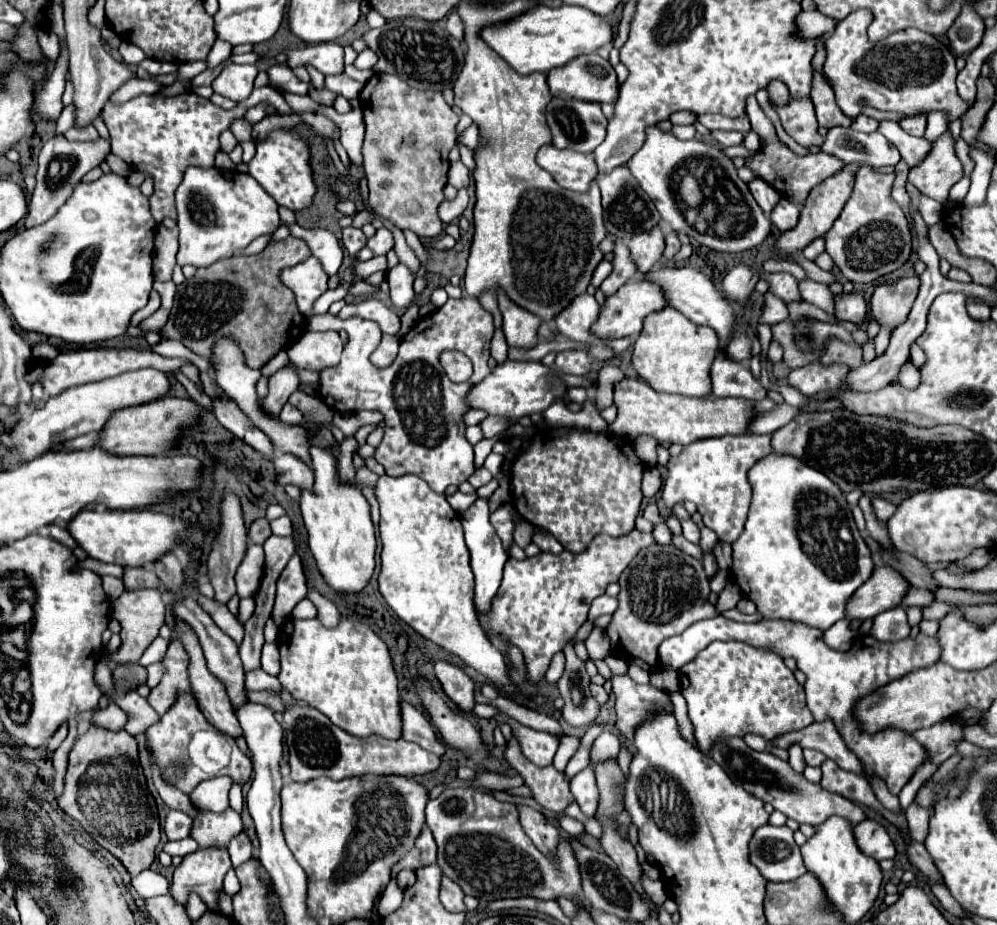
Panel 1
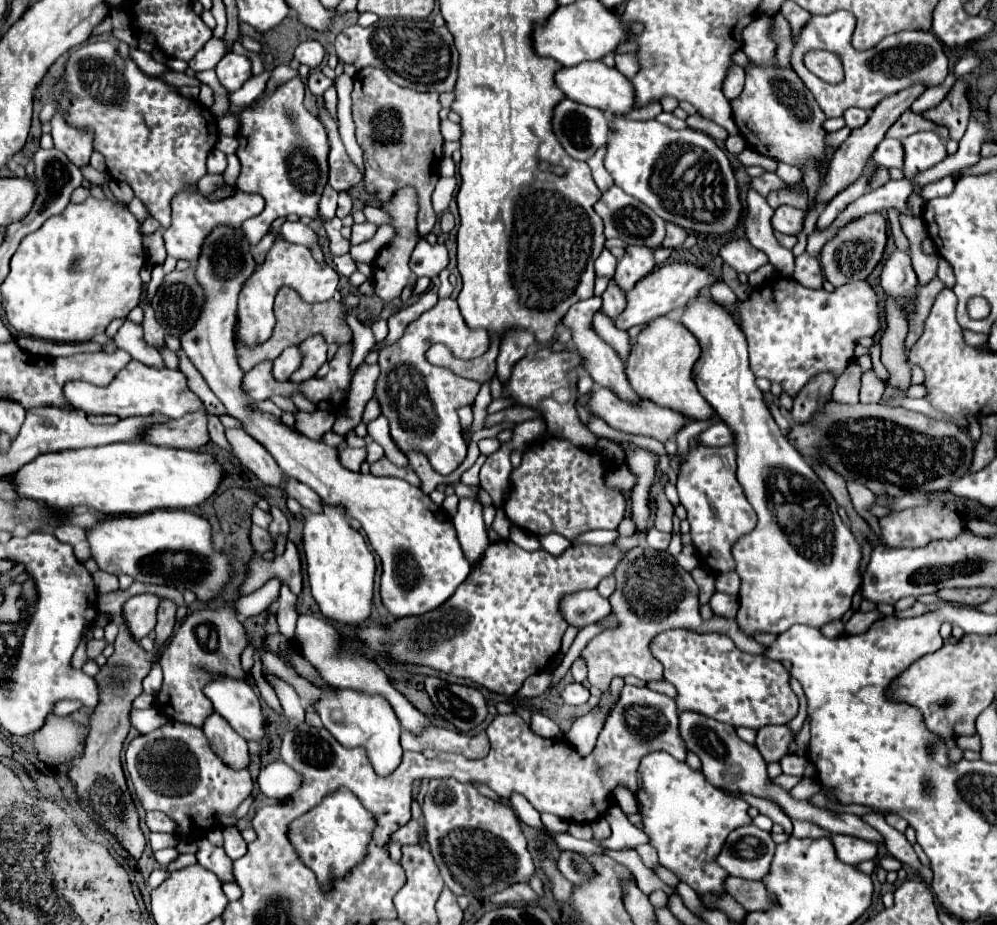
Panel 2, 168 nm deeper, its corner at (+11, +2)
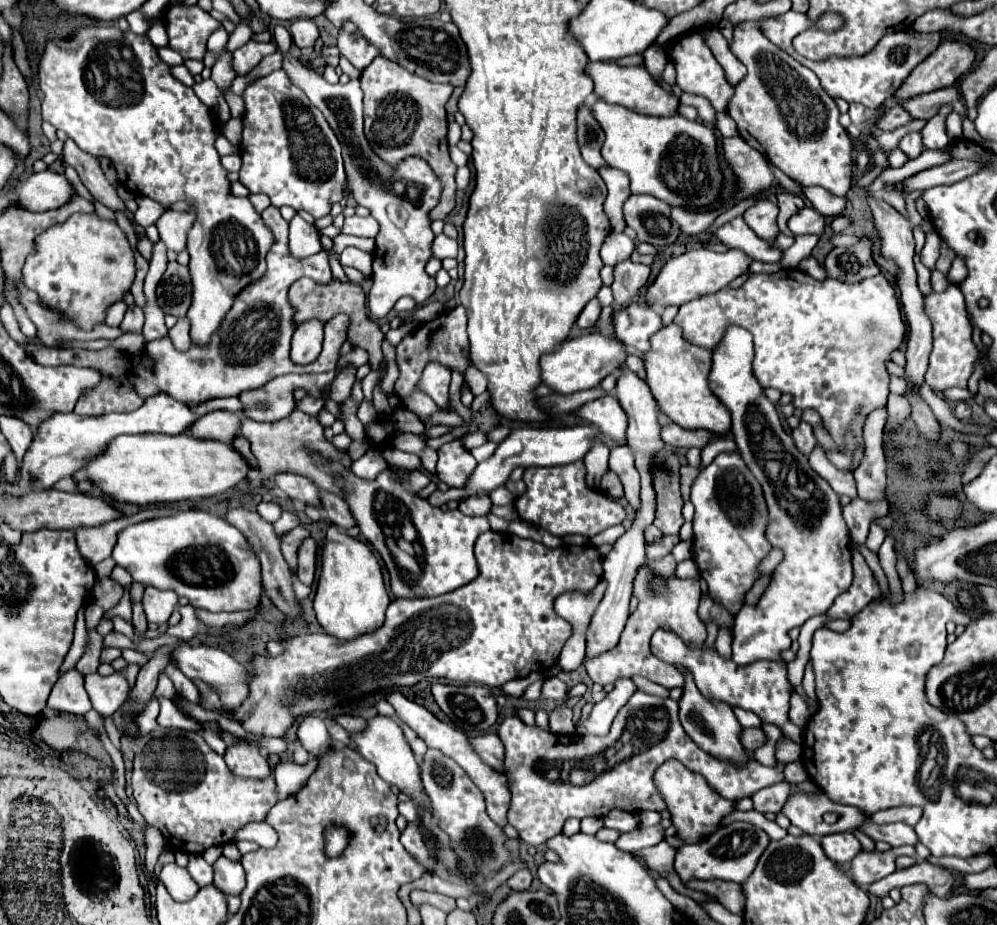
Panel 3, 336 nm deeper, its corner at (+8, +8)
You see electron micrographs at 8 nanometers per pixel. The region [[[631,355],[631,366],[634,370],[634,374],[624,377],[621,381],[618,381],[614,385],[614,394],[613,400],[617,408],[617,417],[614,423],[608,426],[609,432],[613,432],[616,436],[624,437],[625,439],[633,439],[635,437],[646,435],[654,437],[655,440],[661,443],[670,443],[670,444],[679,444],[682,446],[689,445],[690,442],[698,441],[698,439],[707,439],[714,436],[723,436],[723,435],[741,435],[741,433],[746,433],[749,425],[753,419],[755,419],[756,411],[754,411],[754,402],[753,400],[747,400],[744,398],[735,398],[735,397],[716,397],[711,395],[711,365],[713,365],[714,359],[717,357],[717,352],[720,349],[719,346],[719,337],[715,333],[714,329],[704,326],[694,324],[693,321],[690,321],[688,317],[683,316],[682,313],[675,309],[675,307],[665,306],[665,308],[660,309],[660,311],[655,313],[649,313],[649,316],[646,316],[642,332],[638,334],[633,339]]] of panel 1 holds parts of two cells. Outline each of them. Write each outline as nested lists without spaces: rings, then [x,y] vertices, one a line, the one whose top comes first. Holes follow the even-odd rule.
[[[665,306],[646,316],[642,332],[633,340],[629,354],[634,375],[647,381],[654,390],[694,397],[711,394],[710,370],[720,349],[714,329],[694,324],[675,307]]]
[[[634,374],[626,376],[621,381],[615,383],[613,396],[614,403],[618,407],[618,416],[614,423],[608,426],[609,432],[613,432],[616,436],[624,437],[625,439],[646,435],[654,437],[660,444],[673,443],[685,446],[689,445],[690,442],[698,441],[698,439],[723,435],[741,435],[741,433],[746,433],[756,414],[753,400],[735,397],[721,398],[711,394],[705,397],[694,397],[665,393],[654,390],[647,381],[643,381]]]

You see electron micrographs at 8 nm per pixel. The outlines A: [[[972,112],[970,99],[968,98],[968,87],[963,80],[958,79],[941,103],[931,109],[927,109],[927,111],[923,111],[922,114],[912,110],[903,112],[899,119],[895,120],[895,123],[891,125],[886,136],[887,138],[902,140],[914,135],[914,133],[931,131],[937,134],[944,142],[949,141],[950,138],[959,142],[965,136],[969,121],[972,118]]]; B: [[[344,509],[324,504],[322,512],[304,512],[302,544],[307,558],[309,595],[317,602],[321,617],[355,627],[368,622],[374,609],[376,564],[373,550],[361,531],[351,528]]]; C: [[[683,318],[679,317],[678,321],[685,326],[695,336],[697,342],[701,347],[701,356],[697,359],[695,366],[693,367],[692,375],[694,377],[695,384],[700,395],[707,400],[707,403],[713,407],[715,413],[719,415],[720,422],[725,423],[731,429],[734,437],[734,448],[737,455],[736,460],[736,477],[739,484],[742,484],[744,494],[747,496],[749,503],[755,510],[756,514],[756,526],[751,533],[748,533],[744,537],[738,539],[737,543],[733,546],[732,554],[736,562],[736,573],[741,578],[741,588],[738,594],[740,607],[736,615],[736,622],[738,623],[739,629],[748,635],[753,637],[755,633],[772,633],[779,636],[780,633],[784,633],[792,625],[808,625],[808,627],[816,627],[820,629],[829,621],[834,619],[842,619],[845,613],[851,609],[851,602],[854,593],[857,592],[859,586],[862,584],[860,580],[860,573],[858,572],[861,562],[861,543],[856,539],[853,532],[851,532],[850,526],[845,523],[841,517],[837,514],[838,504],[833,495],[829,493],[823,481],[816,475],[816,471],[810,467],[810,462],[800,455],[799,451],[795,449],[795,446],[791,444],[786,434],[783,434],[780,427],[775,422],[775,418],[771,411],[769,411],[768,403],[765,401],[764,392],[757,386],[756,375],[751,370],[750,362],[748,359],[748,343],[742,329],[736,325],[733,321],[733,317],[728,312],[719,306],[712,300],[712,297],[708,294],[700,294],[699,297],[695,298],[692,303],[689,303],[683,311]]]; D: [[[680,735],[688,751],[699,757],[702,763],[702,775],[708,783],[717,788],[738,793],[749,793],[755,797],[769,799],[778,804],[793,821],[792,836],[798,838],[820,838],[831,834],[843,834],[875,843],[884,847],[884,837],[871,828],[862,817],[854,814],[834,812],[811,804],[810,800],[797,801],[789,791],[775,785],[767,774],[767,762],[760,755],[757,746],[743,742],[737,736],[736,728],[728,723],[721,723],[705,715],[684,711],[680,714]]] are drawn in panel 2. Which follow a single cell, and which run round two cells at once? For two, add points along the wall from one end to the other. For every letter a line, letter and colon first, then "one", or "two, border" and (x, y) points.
A: two, border (922, 113), (936, 124), (943, 125), (950, 137)
B: one
C: one
D: two, border (793, 820), (795, 818), (811, 820), (831, 833)

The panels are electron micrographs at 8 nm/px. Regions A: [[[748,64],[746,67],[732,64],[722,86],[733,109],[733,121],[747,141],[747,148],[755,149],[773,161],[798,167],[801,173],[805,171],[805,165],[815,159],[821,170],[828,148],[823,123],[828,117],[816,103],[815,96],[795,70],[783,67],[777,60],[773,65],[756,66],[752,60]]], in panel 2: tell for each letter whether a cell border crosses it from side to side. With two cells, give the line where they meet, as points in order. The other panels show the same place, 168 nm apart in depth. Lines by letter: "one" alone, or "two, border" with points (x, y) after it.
A: two, border (744, 67), (742, 91), (730, 100)

